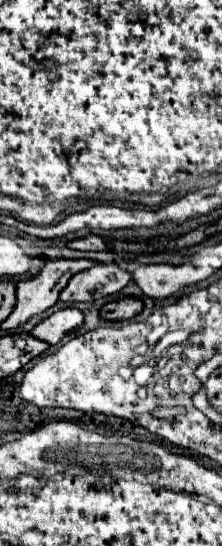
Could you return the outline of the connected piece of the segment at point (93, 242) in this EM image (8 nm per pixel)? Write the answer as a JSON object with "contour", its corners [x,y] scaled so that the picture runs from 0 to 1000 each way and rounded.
{"contour":[[[396,430],[378,438],[333,438],[306,445],[315,456],[351,456],[351,460],[468,460],[477,456],[477,445],[432,434],[432,430]]]}

